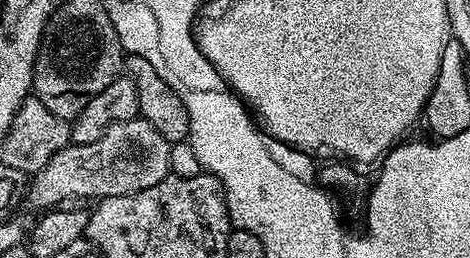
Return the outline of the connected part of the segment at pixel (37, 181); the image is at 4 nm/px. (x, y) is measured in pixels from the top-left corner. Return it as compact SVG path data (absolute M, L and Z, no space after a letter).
M138 117L116 123L99 137L99 141L70 142L69 146L59 149L45 168L32 176L27 187L27 203L37 213L44 213L64 204L61 202L72 195L77 199L100 201L151 189L151 185L159 185L159 181L171 173L169 151L171 144L146 119Z

